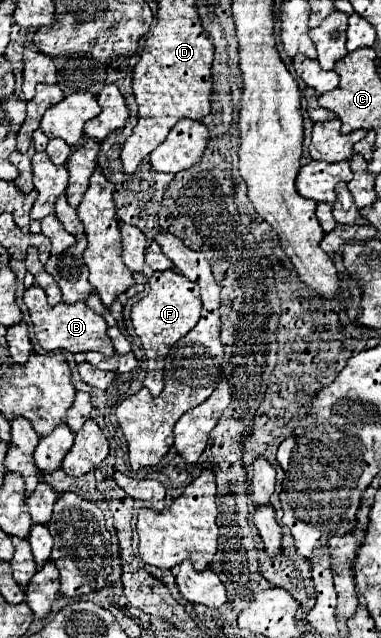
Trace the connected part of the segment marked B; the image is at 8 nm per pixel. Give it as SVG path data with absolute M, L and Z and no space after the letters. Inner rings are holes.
M29 287L23 295L23 303L29 309L31 315L31 323L35 329L35 337L39 341L39 345L45 351L59 351L65 349L69 353L87 353L87 351L99 351L107 357L111 357L115 353L111 339L107 337L107 323L101 315L93 313L85 303L75 303L75 305L67 305L67 303L59 303L55 307L51 307L47 303L45 291L41 287Z

